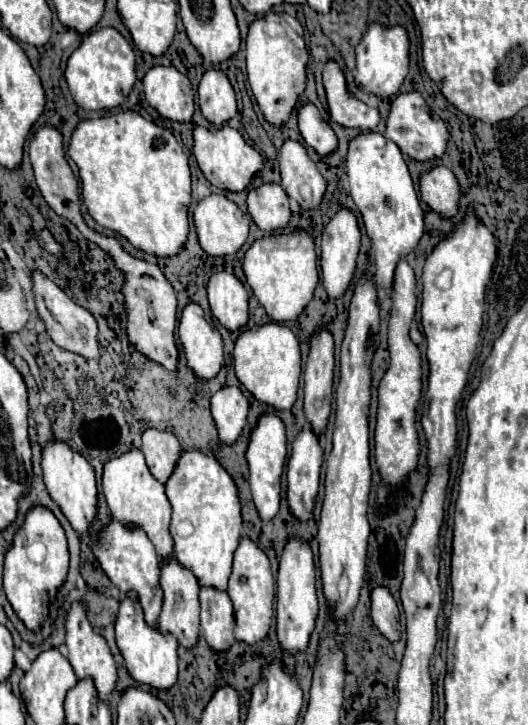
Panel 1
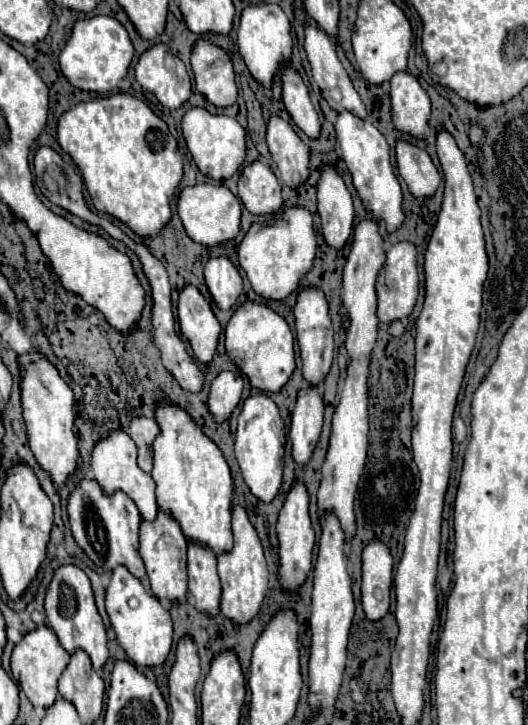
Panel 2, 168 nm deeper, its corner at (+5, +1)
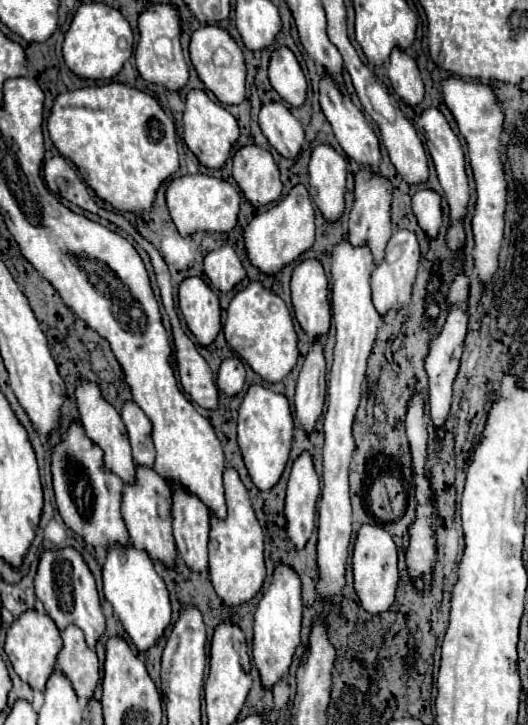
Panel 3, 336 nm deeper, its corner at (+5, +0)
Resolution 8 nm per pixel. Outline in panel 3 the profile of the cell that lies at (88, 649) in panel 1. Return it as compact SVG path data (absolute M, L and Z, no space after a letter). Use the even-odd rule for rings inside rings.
M73 547L45 551L39 559L39 569L35 575L35 595L43 603L47 615L55 621L55 625L61 631L67 629L67 625L81 627L89 649L95 649L97 641L105 631L105 617L103 617L99 595L95 589L95 579L89 567L85 565L81 553L77 553Z

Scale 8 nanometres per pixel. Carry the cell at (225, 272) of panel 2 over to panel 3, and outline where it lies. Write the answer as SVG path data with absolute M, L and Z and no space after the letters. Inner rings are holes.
M223 245L221 249L207 253L205 275L215 289L219 289L221 293L229 293L245 277L245 269L235 249L231 245Z

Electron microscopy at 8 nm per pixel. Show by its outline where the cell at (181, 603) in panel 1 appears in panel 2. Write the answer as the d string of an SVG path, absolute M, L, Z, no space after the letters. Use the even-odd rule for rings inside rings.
M157 510L155 520L141 520L139 528L139 554L145 562L147 576L151 580L151 592L161 602L185 600L187 594L187 540L177 520L167 510Z

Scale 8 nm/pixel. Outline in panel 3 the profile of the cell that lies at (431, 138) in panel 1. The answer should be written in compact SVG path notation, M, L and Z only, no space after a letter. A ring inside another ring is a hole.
M395 49L391 53L391 63L387 69L387 77L391 81L393 91L405 101L409 107L415 107L417 103L423 101L423 81L419 77L419 69L413 57L407 53Z

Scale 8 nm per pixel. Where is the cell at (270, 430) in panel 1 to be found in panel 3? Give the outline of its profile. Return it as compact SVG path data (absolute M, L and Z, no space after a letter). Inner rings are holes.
M251 385L239 407L237 443L243 453L249 477L259 491L267 491L277 485L283 473L283 465L287 465L289 459L291 439L293 439L293 417L287 397L281 393L273 393L267 387Z

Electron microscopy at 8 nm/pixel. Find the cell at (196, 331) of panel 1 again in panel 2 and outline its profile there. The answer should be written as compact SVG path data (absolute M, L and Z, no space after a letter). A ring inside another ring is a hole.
M185 286L179 294L177 314L179 328L187 336L195 358L203 364L211 362L221 334L221 326L211 310L209 300L205 300L205 296L195 286Z

